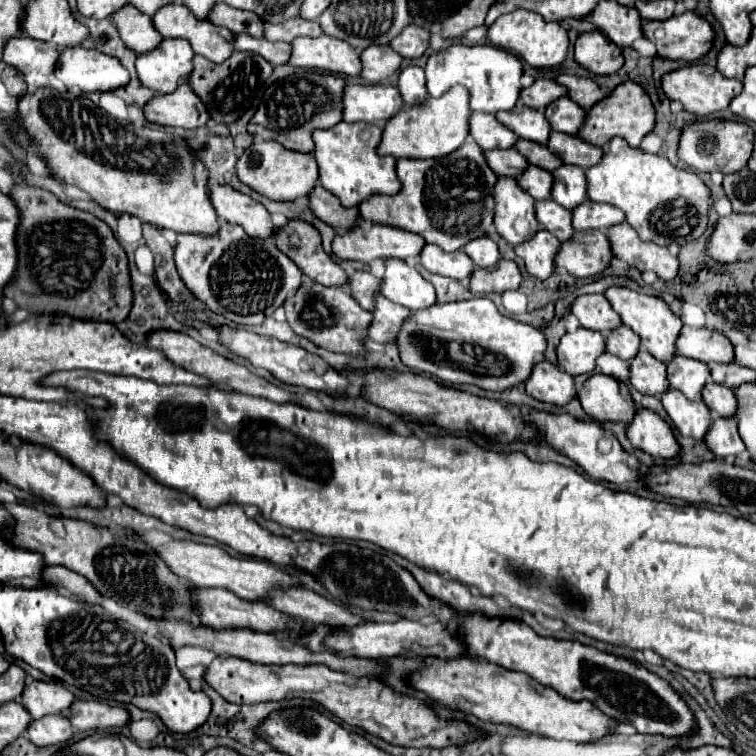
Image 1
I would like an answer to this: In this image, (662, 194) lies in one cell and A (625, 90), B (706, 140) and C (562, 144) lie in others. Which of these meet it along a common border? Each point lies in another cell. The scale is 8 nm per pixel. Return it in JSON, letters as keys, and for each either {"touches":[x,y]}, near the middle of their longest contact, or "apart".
{"A":{"touches":[622,139]},"B":{"touches":[695,171]},"C":{"touches":[598,162]}}

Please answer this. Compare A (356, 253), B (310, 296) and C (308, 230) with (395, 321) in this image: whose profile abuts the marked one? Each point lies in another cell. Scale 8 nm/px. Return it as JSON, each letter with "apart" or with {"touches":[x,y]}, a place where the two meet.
{"A":"apart","B":{"touches":[369,326]},"C":"apart"}

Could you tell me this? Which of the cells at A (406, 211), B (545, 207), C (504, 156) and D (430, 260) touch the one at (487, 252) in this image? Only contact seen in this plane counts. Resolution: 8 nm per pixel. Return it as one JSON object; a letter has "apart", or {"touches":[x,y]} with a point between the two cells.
{"A":{"touches":[473,239]},"B":"apart","C":"apart","D":{"touches":[469,258]}}

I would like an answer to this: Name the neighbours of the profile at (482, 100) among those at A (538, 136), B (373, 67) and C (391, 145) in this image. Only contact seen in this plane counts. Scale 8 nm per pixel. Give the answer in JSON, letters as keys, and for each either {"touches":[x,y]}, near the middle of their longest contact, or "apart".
{"A":{"touches":[508,110]},"B":"apart","C":{"touches":[456,86]}}

